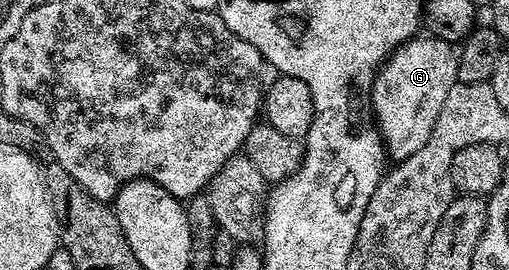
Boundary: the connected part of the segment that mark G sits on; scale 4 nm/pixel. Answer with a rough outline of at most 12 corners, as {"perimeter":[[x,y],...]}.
{"perimeter":[[414,37],[373,77],[388,158],[431,137],[459,51]]}

